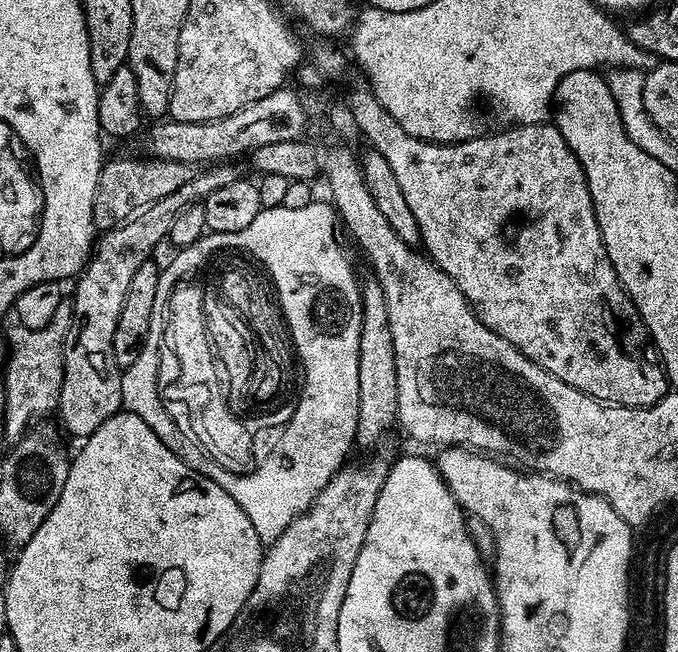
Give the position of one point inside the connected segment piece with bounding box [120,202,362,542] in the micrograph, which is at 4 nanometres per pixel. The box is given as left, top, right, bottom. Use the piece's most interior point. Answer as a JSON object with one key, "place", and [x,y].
{"place":[296,436]}

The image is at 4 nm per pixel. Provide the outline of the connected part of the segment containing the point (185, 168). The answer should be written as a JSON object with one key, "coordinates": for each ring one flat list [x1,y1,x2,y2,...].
{"coordinates":[[120,156,117,160,108,158,101,163,94,190,94,214,92,215,94,226,98,230,107,230,125,224,143,208,158,202,158,198,166,198,166,194,174,193,174,190,193,178,193,165,137,156]]}

